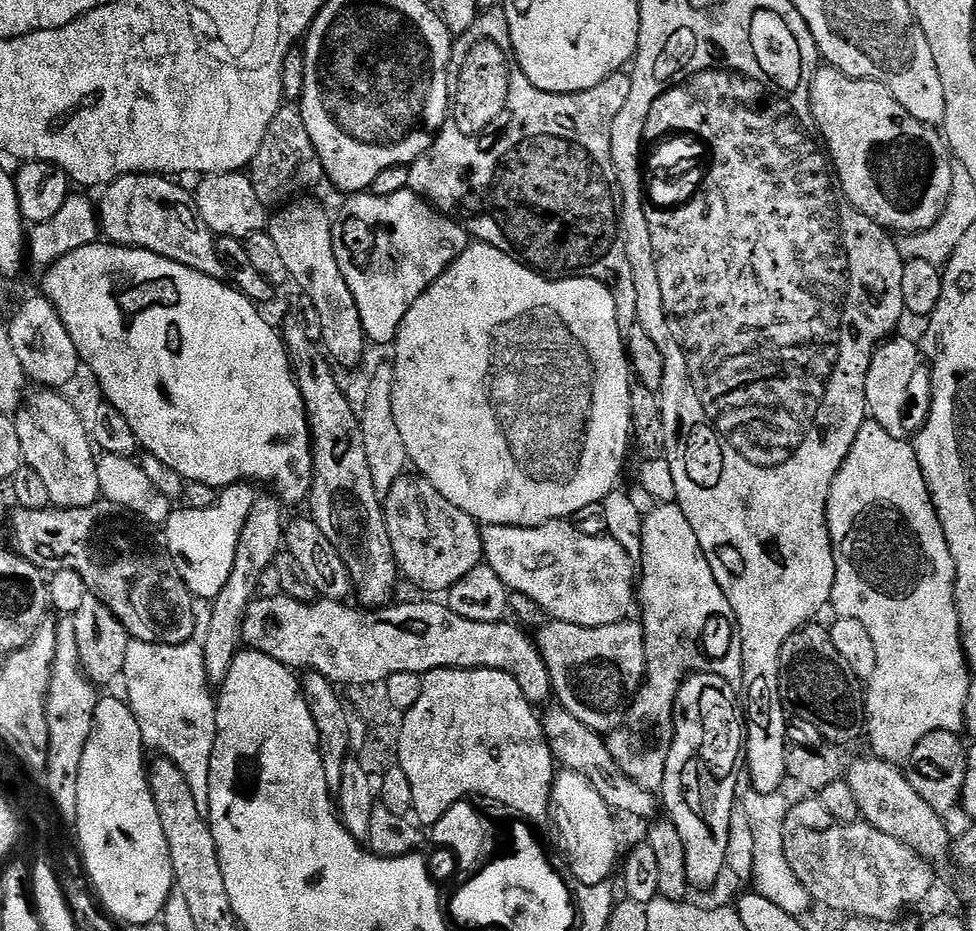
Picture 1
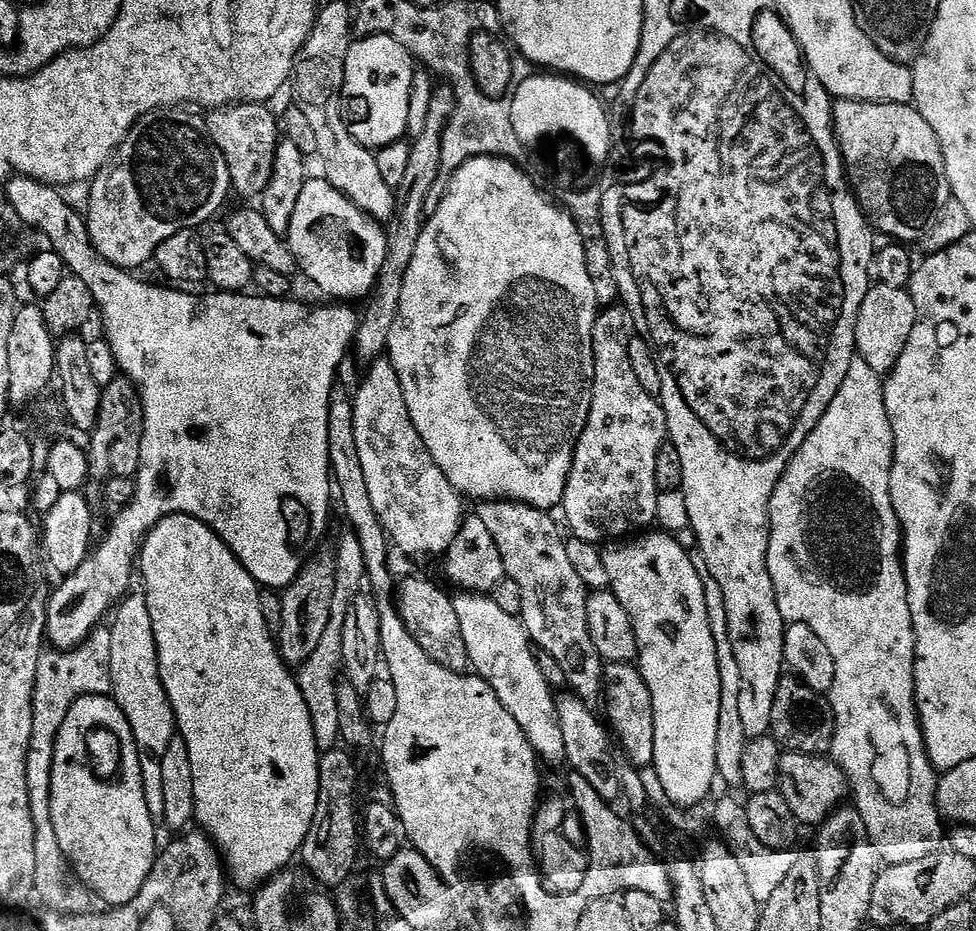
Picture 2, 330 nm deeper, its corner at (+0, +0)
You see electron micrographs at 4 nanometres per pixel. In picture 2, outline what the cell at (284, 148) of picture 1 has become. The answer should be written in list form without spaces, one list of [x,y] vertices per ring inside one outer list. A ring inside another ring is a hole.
[[[235,104],[211,109],[205,116],[205,133],[209,143],[220,153],[231,176],[233,193],[257,199],[269,184],[276,148],[280,141],[275,116],[261,104]]]

